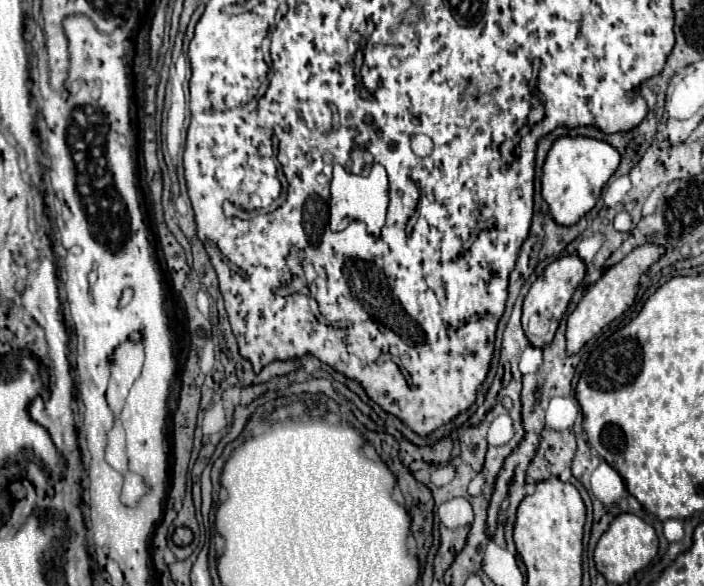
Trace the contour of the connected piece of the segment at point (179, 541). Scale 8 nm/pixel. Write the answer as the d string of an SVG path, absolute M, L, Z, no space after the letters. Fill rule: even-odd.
M187 527L175 529L175 533L173 533L173 543L175 543L175 545L179 545L179 547L187 547L191 541L193 541L193 533L191 533L191 529L187 529Z

